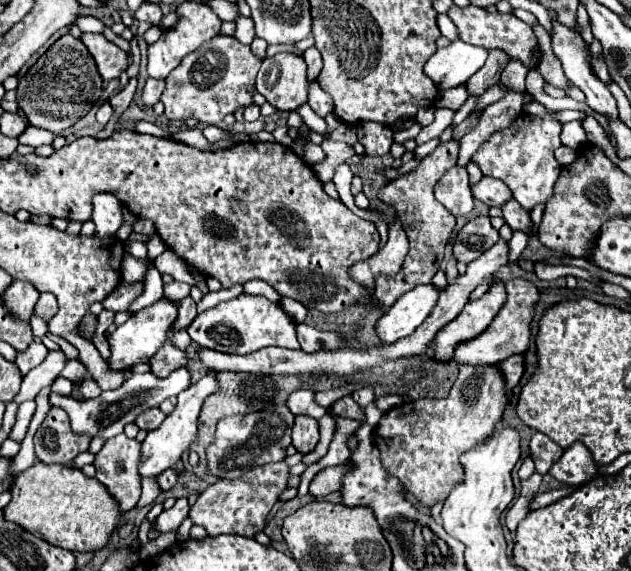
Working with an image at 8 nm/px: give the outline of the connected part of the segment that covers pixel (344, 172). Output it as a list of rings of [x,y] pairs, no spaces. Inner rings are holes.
[[[347,165],[337,167],[337,173],[335,173],[333,183],[337,185],[337,191],[341,193],[341,201],[343,201],[351,211],[357,211],[355,203],[353,203],[351,199],[347,199],[347,193],[349,193],[349,197],[351,197],[351,179],[353,179],[353,173],[351,173],[351,169],[349,169]]]

